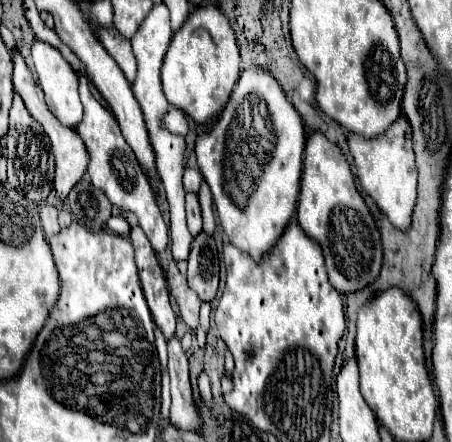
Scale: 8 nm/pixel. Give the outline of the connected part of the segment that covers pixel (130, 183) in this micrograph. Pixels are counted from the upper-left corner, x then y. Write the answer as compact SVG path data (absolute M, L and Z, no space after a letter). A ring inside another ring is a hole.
M84 75L80 77L80 99L84 105L84 119L76 127L76 133L82 137L84 145L88 147L88 153L90 153L88 175L92 179L92 185L102 189L112 205L118 205L120 209L134 213L138 217L142 231L150 239L154 251L164 251L166 243L168 243L168 227L166 227L162 213L156 205L150 181L144 175L134 151L122 137L118 121L98 99L94 99L94 95L88 89L88 79Z

